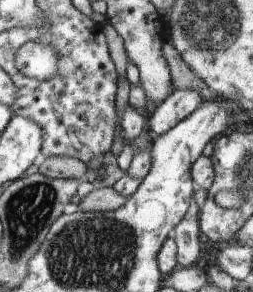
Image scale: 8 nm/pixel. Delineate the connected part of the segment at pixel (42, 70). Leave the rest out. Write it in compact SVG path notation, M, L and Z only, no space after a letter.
M28 41L18 49L17 68L28 78L50 82L58 74L61 61L58 52L52 46L40 41Z

